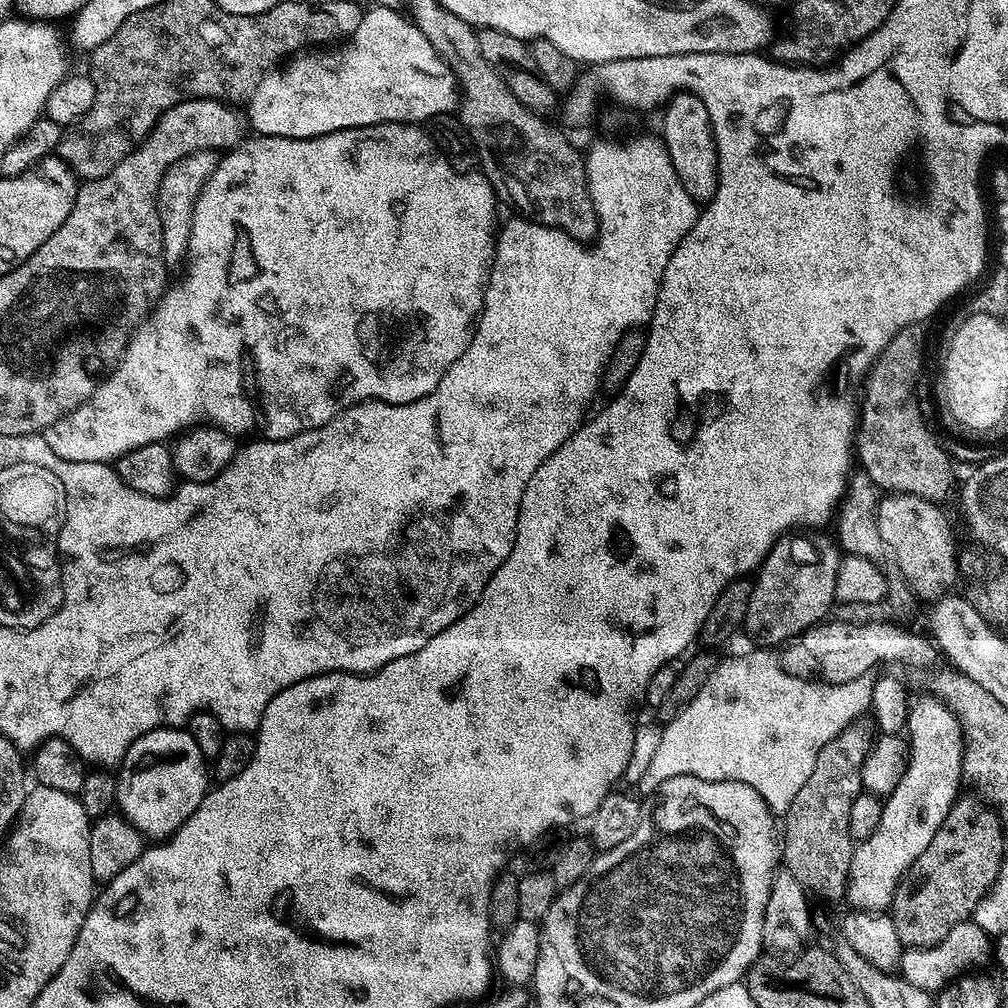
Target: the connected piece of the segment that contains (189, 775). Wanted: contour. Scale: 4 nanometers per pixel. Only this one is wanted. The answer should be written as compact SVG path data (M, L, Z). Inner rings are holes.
M183 727L155 728L135 740L120 761L115 807L145 837L167 838L198 810L202 798L210 790L208 776L210 780L209 761L187 730Z

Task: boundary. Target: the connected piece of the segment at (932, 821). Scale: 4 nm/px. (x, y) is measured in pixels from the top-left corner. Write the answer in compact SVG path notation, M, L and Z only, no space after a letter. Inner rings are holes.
M939 695L920 696L911 701L908 710L906 727L906 743L908 746L908 765L894 790L884 800L882 822L878 822L878 830L870 834L870 838L859 841L853 850L853 860L850 862L846 900L852 903L856 910L883 913L891 905L896 887L908 872L909 866L930 846L930 838L938 834L938 826L950 814L952 803L961 795L960 780L964 771L964 729L955 712Z

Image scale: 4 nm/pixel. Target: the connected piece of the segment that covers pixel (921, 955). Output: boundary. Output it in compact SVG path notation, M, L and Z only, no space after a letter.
M975 919L963 920L942 942L938 942L929 948L910 948L901 951L899 973L910 986L918 986L918 990L929 994L939 993L946 984L952 983L958 976L971 973L973 970L980 970L987 960L991 961L994 956L994 944L988 933L976 925Z

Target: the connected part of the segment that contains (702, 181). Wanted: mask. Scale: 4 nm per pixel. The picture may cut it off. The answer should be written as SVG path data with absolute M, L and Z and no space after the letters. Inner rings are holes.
M680 90L667 101L664 110L662 143L664 149L670 154L670 162L678 174L682 186L686 186L686 194L690 194L690 198L694 198L698 202L712 200L718 190L718 154L716 153L716 139L712 133L710 114L706 110L706 106L693 92Z

